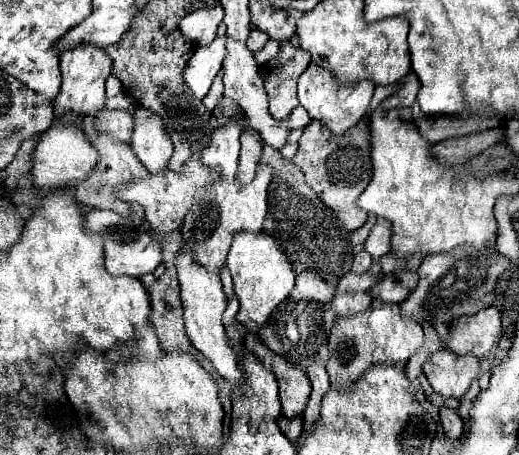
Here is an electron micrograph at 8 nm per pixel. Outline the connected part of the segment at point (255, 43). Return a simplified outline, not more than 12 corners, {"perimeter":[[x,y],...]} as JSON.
{"perimeter":[[251,30],[247,48],[255,54],[269,42],[261,30]]}

